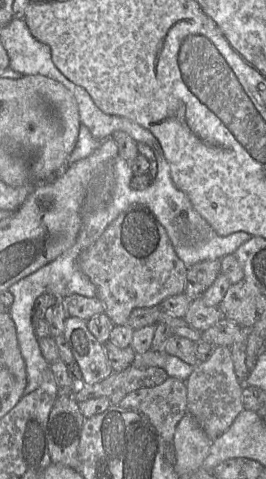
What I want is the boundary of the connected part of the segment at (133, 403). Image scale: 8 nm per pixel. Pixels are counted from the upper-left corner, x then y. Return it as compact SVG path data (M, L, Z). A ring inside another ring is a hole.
M169 376L159 385L128 393L118 406L146 415L163 440L172 444L177 424L187 413L186 383Z

